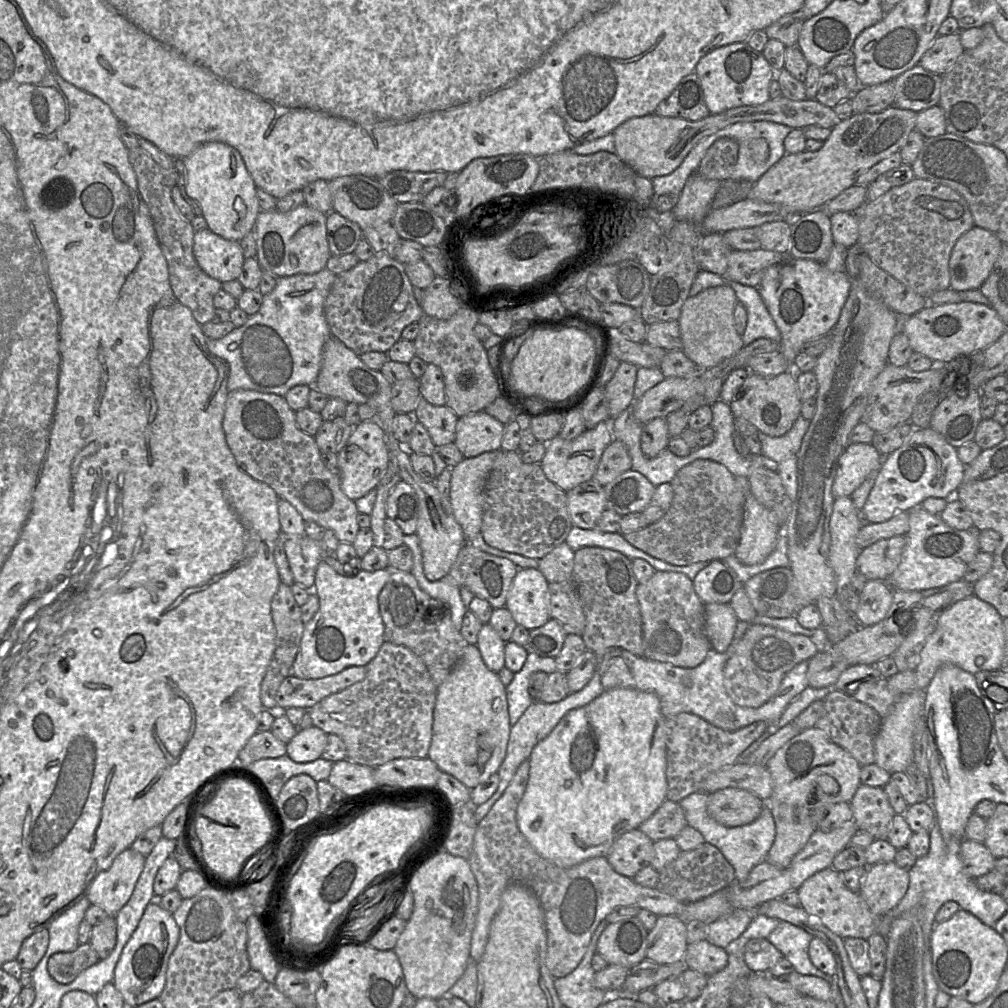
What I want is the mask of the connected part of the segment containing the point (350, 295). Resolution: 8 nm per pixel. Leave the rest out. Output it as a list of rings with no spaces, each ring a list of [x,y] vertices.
[[[379,253],[336,275],[324,302],[324,313],[331,334],[358,356],[371,351],[387,353],[402,338],[403,329],[411,323],[418,323],[424,314],[414,297],[405,265]]]

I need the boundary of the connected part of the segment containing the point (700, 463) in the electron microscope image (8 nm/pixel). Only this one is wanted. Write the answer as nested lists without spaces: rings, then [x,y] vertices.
[[[697,459],[681,468],[670,485],[673,500],[665,515],[642,529],[623,534],[623,537],[637,549],[675,566],[721,561],[734,554],[741,536],[746,491],[737,485],[728,469],[712,460]]]

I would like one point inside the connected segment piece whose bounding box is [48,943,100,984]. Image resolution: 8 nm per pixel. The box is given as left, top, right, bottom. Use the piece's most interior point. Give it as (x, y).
(64, 967)

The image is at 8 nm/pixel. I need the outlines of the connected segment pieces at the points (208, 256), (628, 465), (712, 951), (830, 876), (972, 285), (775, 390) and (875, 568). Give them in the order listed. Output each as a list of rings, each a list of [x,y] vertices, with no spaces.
[[[207,227],[194,233],[193,254],[199,267],[221,283],[238,279],[245,260],[239,241],[224,239]]]
[[[614,439],[604,450],[593,479],[605,486],[632,469],[632,459],[626,445]]]
[[[706,939],[688,944],[683,958],[686,967],[707,976],[724,969],[727,962],[726,950],[711,944]]]
[[[833,867],[823,869],[806,879],[797,893],[800,907],[809,915],[818,917],[829,930],[841,938],[868,940],[878,931],[879,916],[872,913],[859,892],[852,892],[845,886],[843,872]]]
[[[974,226],[955,243],[950,259],[950,289],[980,289],[1002,250],[1002,242],[987,229]]]
[[[790,369],[775,377],[763,377],[749,372],[741,385],[741,393],[729,403],[734,417],[741,417],[754,425],[758,432],[771,437],[786,434],[800,415],[802,401],[798,395],[796,373]]]
[[[905,535],[875,542],[861,550],[856,560],[856,571],[867,580],[887,581],[898,567],[905,545]]]

